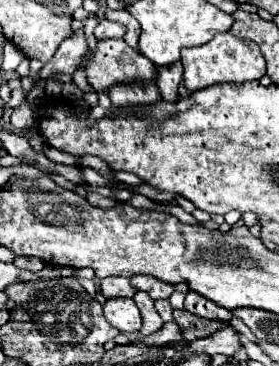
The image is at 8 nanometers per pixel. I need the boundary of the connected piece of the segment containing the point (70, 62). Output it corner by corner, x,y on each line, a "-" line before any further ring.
79,29
79,31
73,33
73,37
65,39
59,45
53,59
43,65
43,69
39,71
39,79
45,81
53,75
63,75
63,73
73,75
85,53
87,53
87,41
85,41
85,35
83,35
83,29

